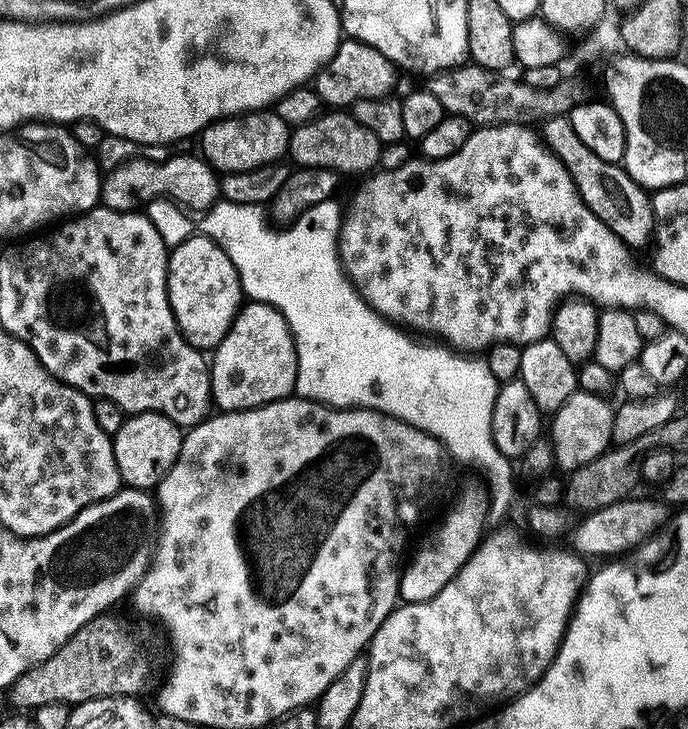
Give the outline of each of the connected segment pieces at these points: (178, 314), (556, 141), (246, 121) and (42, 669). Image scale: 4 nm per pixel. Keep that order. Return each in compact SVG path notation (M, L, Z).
M193 234L171 249L168 257L168 301L176 325L180 327L180 333L194 347L201 350L215 350L222 342L222 338L226 338L236 313L242 307L240 275L236 272L234 262L230 262L228 255L207 234Z
M567 115L554 116L550 120L543 121L542 139L549 148L555 152L556 157L564 163L568 168L570 178L576 184L576 189L580 192L580 197L586 202L586 206L592 211L602 223L614 233L619 240L624 241L629 248L639 250L644 248L648 243L653 243L654 233L657 231L656 215L652 209L651 195L638 182L634 182L630 178L628 171L620 164L611 164L602 158L598 158L598 154L594 154L594 150L587 148L582 143L582 138L578 138L578 134L574 134L574 126L569 122Z
M275 110L245 112L243 116L230 116L208 125L199 133L198 152L217 173L245 172L283 161L288 156L289 135L288 124L278 118Z
M96 616L89 624L79 628L54 654L50 654L50 658L27 668L6 692L16 710L35 710L50 702L75 706L103 696L135 697L148 676L148 660L143 650L136 648L134 641L128 640L123 626L111 616Z

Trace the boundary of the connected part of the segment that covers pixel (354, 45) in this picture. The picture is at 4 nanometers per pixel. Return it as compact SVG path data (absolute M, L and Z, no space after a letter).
M341 39L338 50L314 77L314 91L320 95L325 105L336 110L344 110L366 98L391 97L396 88L398 69L390 58L386 58L374 46L361 40Z

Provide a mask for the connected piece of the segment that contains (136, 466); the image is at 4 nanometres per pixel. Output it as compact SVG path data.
M138 412L129 415L112 436L114 458L118 462L120 479L127 487L152 490L171 470L182 450L185 433L180 425L160 412Z

